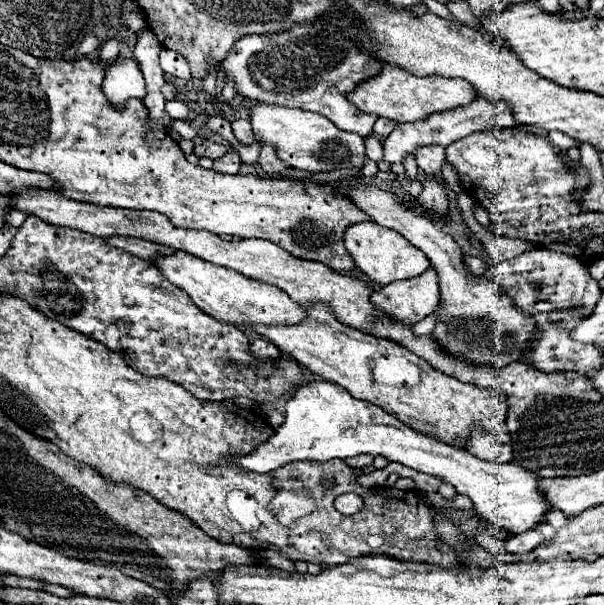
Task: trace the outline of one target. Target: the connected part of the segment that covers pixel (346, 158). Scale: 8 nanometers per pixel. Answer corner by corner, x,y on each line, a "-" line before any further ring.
255,103
251,107
251,125
257,141
269,141
277,147
279,157
295,169
317,173
333,169
361,169
365,155
365,141
357,133
345,133
337,129
323,115
315,115
301,109
289,109
281,105

